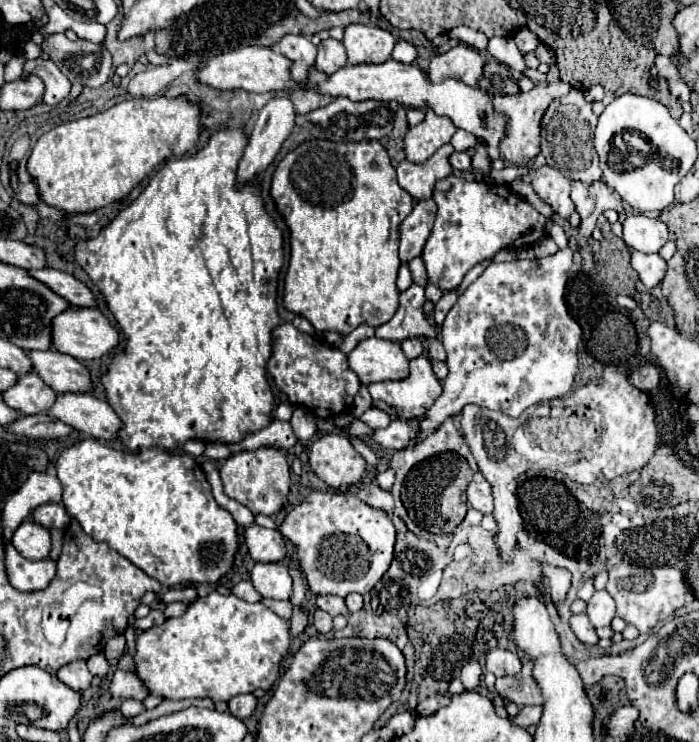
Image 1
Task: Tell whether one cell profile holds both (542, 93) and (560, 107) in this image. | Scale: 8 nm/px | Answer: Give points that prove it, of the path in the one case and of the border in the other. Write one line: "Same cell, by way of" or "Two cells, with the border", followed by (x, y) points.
Two cells, with the border (540, 153), (541, 118), (543, 118), (545, 110), (547, 110), (549, 104), (555, 98), (562, 98), (573, 90)

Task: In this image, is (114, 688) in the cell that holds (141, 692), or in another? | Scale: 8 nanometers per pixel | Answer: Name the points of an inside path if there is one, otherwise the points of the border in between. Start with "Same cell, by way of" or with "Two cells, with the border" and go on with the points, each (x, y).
Same cell, by way of (129, 683)

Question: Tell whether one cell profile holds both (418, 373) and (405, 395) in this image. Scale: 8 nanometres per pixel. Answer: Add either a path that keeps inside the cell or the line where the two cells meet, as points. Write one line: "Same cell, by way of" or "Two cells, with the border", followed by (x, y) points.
Same cell, by way of (416, 385)

